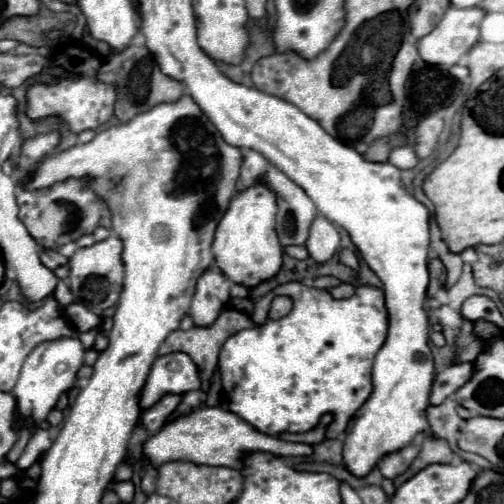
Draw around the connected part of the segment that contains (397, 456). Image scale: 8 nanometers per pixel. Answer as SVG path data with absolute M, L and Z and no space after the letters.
M410 445L410 447L406 447L406 449L398 451L398 453L384 455L384 457L380 459L380 463L378 463L378 469L380 469L382 477L394 481L398 475L402 475L402 473L410 467L410 463L414 461L416 455L418 455L418 447Z

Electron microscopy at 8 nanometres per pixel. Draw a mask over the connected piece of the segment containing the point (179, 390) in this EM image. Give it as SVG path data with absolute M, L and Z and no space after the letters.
M170 353L154 361L138 403L144 411L168 393L184 395L194 389L200 389L200 379L196 377L196 365L192 365L192 359L186 353Z

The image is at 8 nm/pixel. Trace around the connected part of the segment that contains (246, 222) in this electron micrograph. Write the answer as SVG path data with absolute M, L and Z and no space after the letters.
M254 185L246 191L240 191L232 199L228 213L222 217L216 229L216 241L212 245L218 271L224 273L232 283L256 287L276 277L282 269L282 245L274 231L276 211L276 195L264 185Z

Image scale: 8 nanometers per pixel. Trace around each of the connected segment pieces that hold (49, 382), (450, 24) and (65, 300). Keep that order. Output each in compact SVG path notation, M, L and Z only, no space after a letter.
M74 337L74 339L58 339L42 343L26 357L16 387L12 389L12 395L16 399L16 417L18 417L14 423L16 429L22 429L26 425L26 419L40 423L48 417L48 413L56 407L58 397L74 385L76 373L84 363L84 353L86 349Z
M450 7L442 21L426 37L418 41L418 55L428 65L450 67L456 65L476 43L478 25L484 13L476 7L454 9Z
M60 281L60 283L56 285L56 289L54 289L54 293L52 293L52 295L54 295L54 299L58 301L58 305L60 305L60 307L68 307L68 305L72 303L72 299L74 299L74 297L72 297L72 293L70 293L70 289L66 287L66 283L64 283L64 281Z

